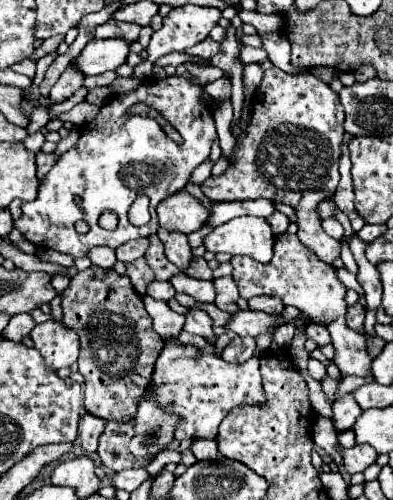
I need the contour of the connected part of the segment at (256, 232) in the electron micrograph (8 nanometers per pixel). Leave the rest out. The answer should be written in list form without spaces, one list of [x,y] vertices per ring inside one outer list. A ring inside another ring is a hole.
[[[235,217],[209,235],[205,235],[203,245],[213,253],[229,255],[249,255],[259,263],[269,263],[273,257],[273,233],[265,219],[261,217]]]

